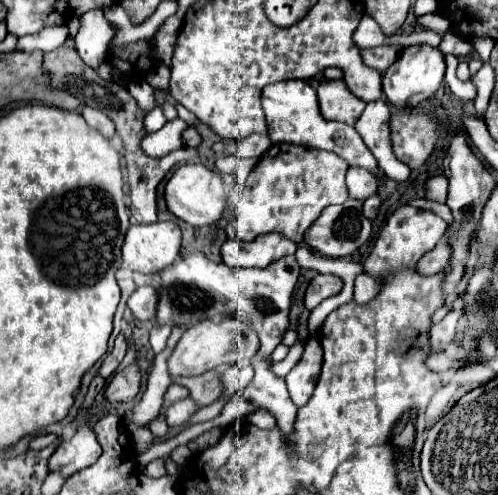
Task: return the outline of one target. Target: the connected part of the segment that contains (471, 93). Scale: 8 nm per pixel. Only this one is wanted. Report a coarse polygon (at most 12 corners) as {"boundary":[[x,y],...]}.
{"boundary":[[446,54],[444,82],[462,102],[474,100],[472,82],[456,78],[458,58]]}

